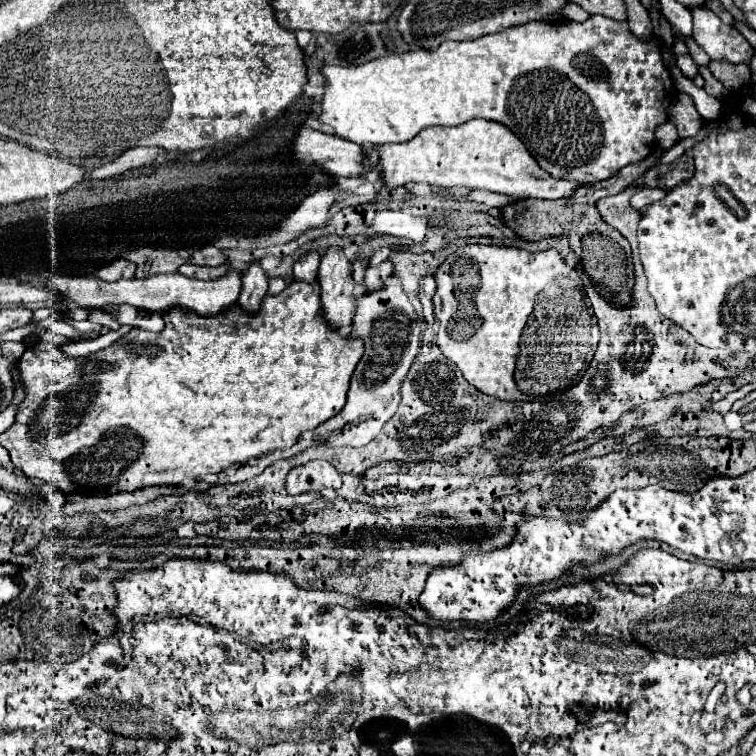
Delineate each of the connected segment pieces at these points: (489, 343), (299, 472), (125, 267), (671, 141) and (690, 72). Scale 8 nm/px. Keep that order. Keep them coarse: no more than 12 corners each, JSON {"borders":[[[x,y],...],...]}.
{"borders":[[[457,248],[437,268],[437,346],[469,384],[541,400],[585,370],[519,338],[555,248]],[[311,460],[287,474],[287,492],[341,488],[327,460]],[[115,260],[95,272],[97,278],[113,282],[131,278],[135,264]],[[663,122],[655,130],[659,148],[671,148],[679,140],[675,124]],[[689,54],[677,56],[677,66],[687,78],[697,74]]]}

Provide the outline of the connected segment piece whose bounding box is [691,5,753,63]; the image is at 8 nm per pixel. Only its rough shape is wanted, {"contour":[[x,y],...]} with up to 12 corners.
{"contour":[[706,5],[692,37],[711,60],[750,63],[753,48]]}

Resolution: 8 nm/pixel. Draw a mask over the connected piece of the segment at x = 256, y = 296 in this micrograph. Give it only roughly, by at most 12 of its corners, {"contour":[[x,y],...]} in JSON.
{"contour":[[255,260],[241,274],[237,302],[255,312],[267,294],[267,276]]}

